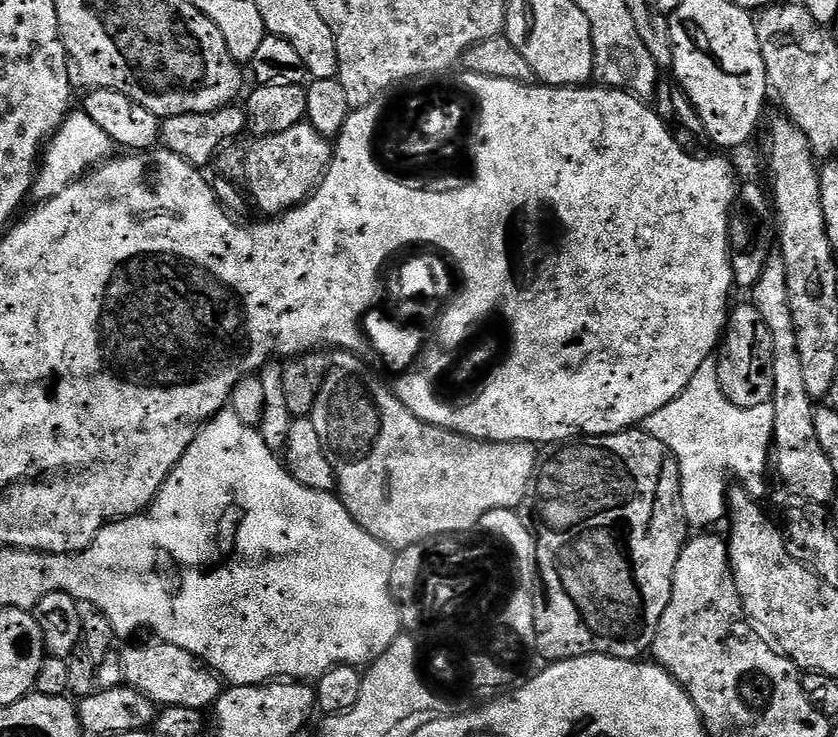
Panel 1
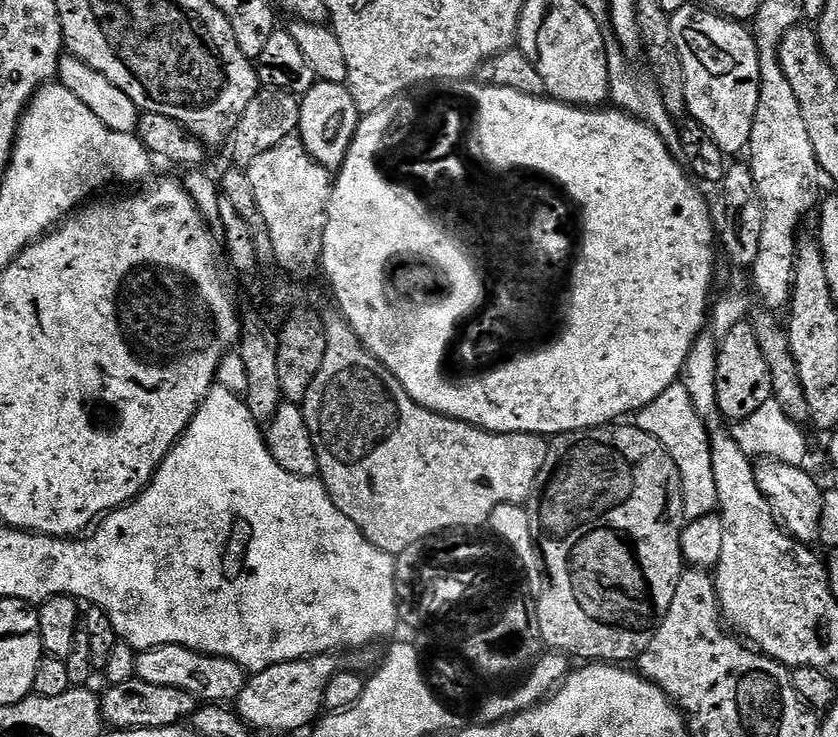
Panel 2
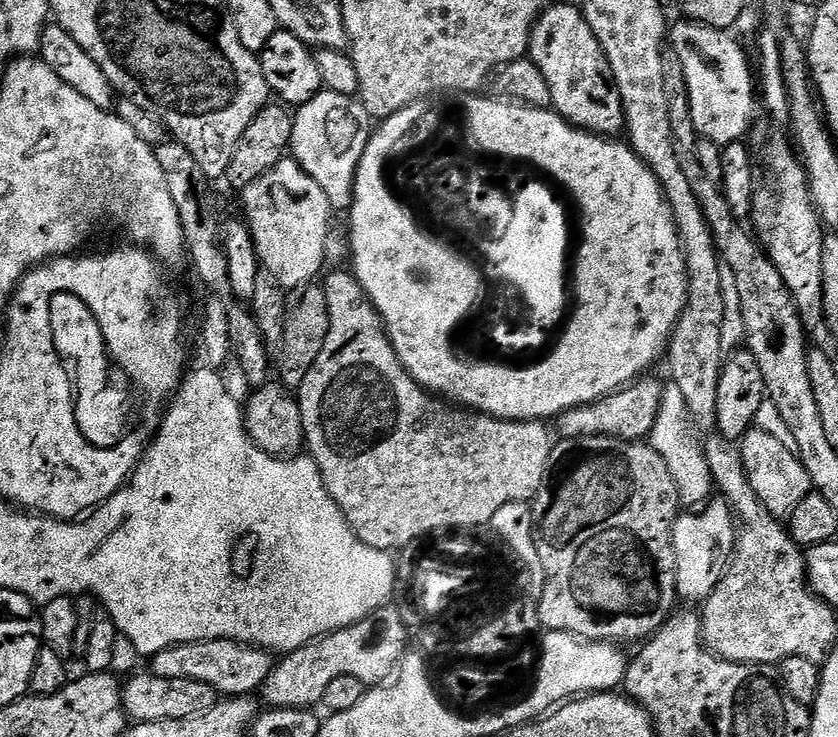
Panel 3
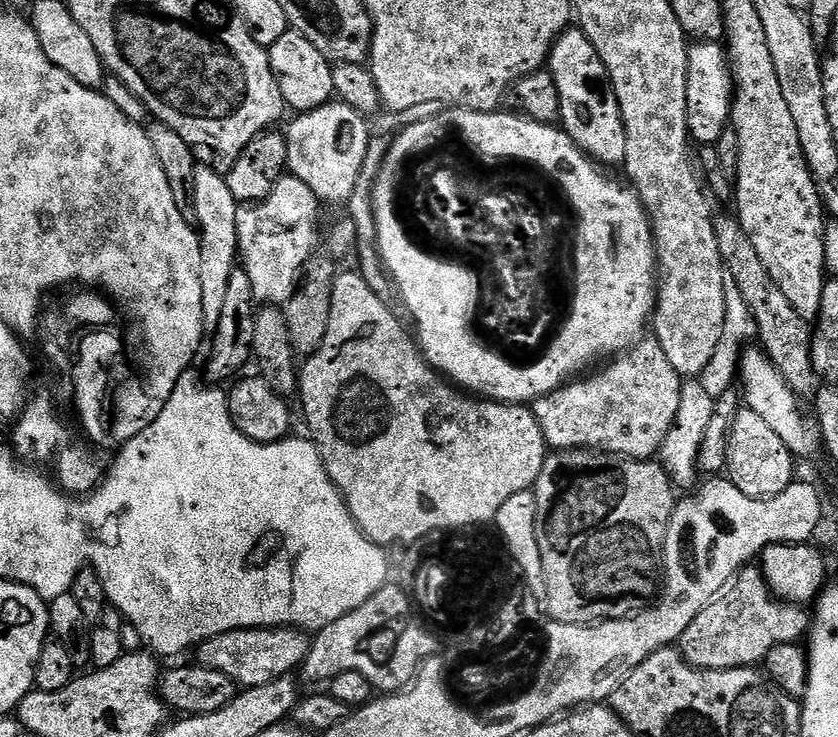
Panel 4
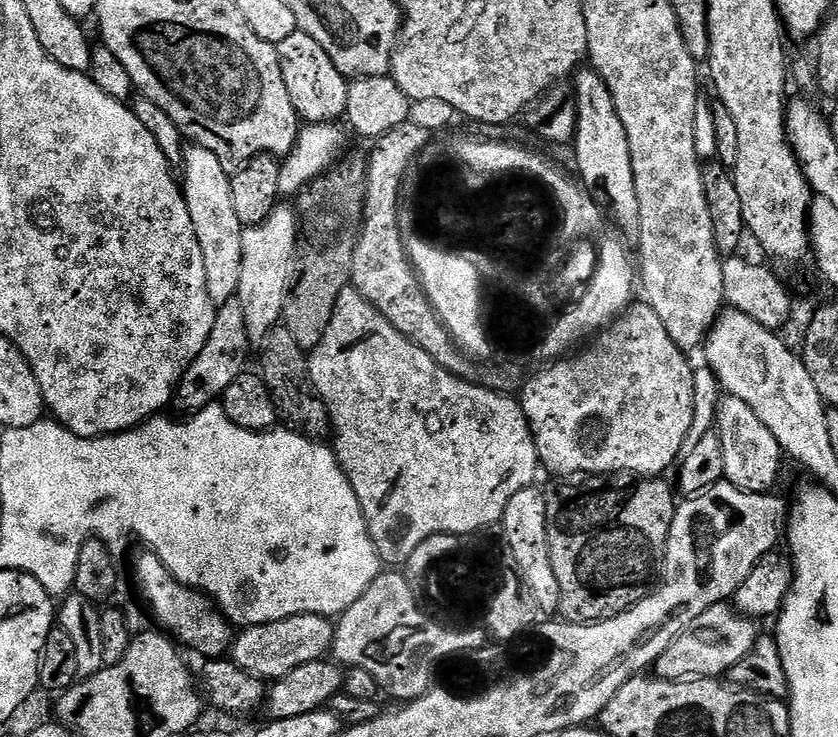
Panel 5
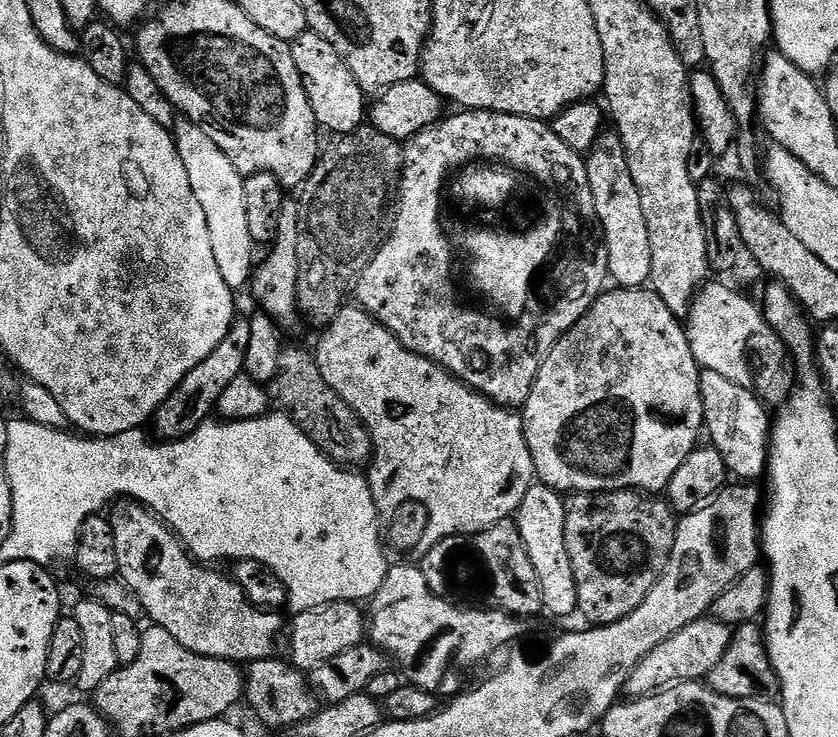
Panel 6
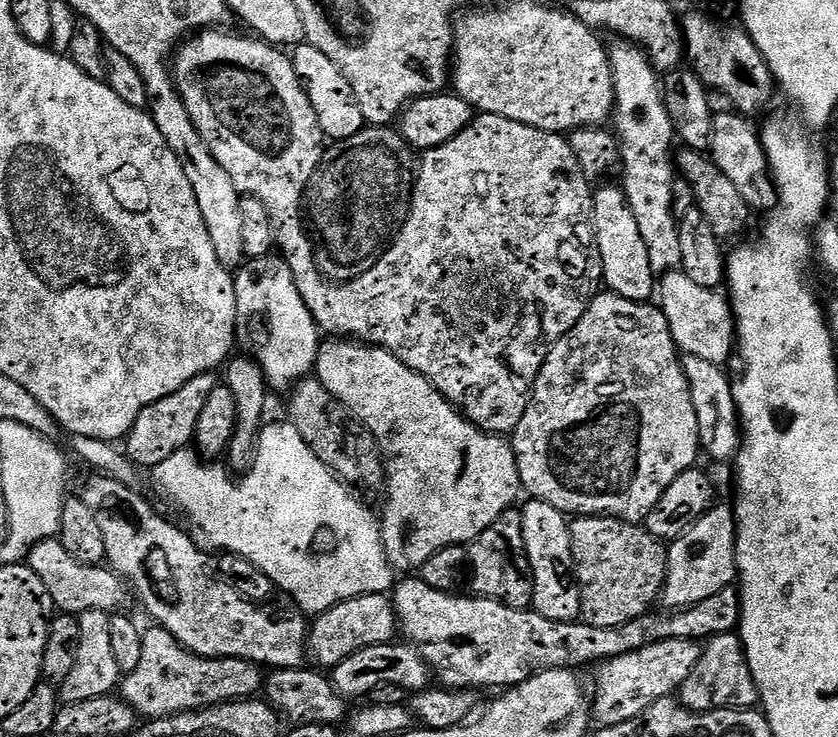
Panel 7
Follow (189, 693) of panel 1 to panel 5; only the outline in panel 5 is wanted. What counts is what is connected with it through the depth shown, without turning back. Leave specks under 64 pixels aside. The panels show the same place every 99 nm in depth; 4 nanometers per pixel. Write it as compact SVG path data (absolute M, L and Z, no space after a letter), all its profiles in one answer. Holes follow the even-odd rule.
M298 614L282 618L278 622L253 624L245 627L244 632L235 637L230 649L230 658L242 670L260 677L265 682L281 680L290 670L306 666L306 662L323 660L331 653L335 623L327 616L318 614Z

